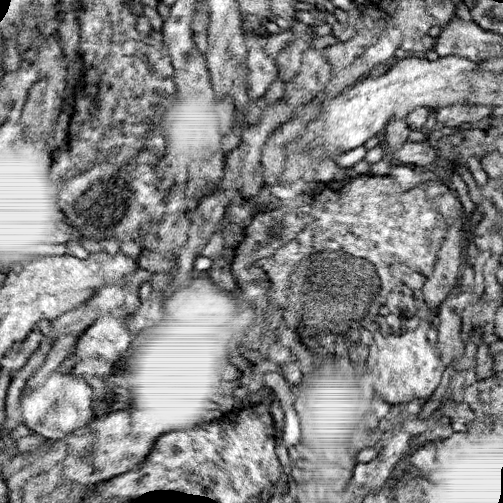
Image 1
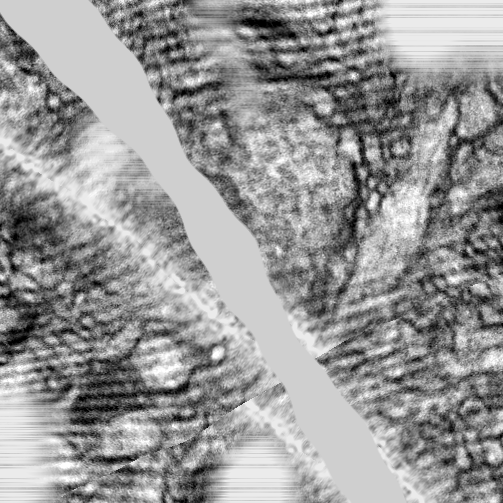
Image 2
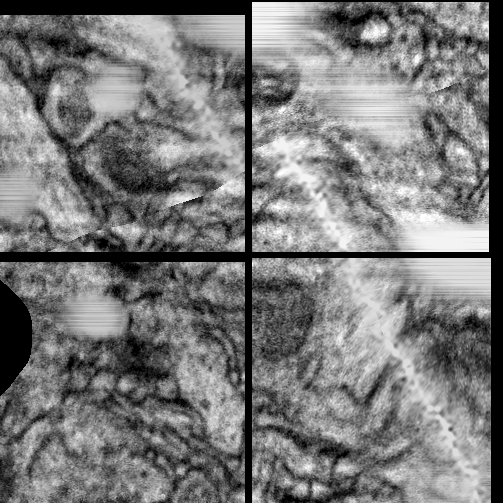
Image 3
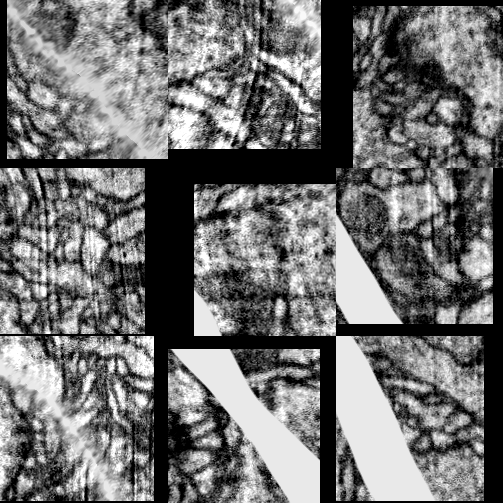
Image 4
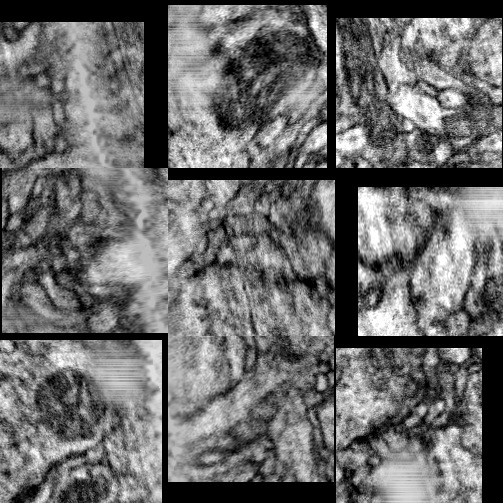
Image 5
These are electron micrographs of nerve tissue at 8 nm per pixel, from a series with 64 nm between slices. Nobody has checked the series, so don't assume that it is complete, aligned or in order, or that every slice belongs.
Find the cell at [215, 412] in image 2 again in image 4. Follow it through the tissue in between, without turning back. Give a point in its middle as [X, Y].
[41, 96]

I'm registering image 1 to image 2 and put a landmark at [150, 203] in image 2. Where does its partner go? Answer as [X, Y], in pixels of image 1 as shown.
[376, 300]

